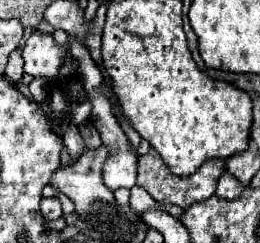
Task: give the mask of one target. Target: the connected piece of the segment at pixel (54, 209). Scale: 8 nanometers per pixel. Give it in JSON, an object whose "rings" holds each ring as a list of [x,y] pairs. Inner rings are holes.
{"rings":[[[42,198],[40,202],[40,214],[46,218],[46,220],[56,220],[62,216],[62,208],[60,208],[60,202],[56,198]]]}

